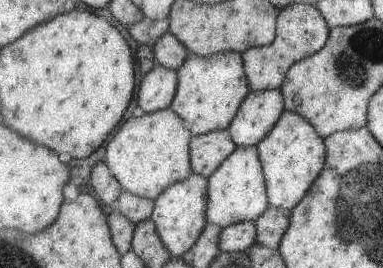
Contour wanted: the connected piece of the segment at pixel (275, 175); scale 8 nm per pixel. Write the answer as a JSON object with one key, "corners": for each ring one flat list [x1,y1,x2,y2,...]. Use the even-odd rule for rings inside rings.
{"corners":[[291,110,281,112,280,119,271,131,256,145,264,186,268,195,268,207,292,211,316,182,325,160,325,146,322,137,307,119]]}

